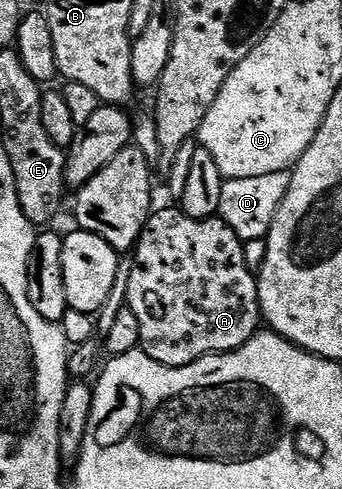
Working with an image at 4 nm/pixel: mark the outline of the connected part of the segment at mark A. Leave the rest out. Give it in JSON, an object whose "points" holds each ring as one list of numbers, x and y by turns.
{"points":[[183,209,160,210,149,217,140,238,135,244,134,253,131,255,132,271,128,284,127,309,134,312,138,320,138,332,140,333,139,349,143,350,146,356,158,360,163,366,189,366,191,362,197,362,208,354,228,354,231,350,237,350,239,346,245,346,253,336,261,329,262,315,260,313,260,287,257,275,250,268,246,268,246,256,244,255,244,243,239,236,233,232,227,224,218,216,211,218,192,218,185,214]]}

